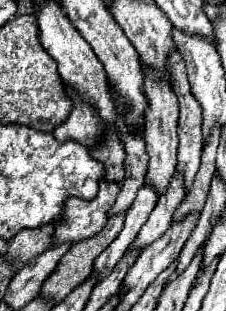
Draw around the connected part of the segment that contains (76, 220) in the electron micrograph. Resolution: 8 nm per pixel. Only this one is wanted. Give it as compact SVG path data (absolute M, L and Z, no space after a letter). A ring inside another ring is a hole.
M102 178L100 190L94 200L84 202L80 198L70 198L66 202L66 210L60 216L62 220L56 222L54 244L78 242L98 234L106 226L108 212L114 206L114 200L118 194L116 184L118 182L108 182Z

